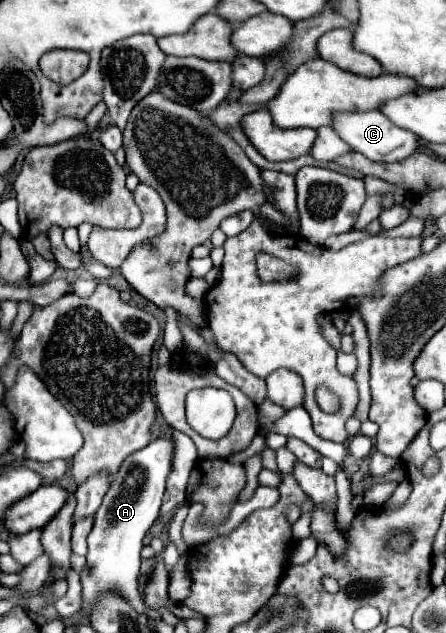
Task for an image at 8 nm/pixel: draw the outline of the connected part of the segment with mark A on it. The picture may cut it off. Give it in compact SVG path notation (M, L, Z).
M154 439L144 449L136 451L130 459L126 457L126 461L122 463L118 477L110 485L100 509L94 515L94 529L88 537L88 557L86 557L86 567L82 571L84 615L90 615L98 595L102 591L110 591L110 587L122 591L122 595L134 605L138 613L148 613L138 591L140 551L144 547L142 545L144 535L158 519L162 495L166 489L166 477L172 469L172 459L174 459L174 441Z

